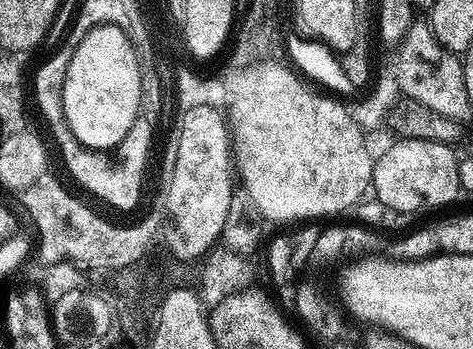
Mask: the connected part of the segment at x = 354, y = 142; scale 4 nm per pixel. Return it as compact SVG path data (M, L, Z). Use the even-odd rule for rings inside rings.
M274 64L271 68L262 68L254 76L254 96L250 96L246 100L246 104L242 104L234 112L234 120L232 116L232 156L236 161L236 172L240 177L241 183L250 192L252 199L256 202L256 206L262 211L267 221L272 220L300 220L296 222L318 222L321 216L332 216L334 218L337 212L346 212L355 207L360 200L363 199L371 191L372 181L374 179L374 161L375 157L370 156L370 148L366 145L363 129L353 115L346 113L346 108L333 95L323 94L321 91L315 90L293 67L281 68L280 65Z

